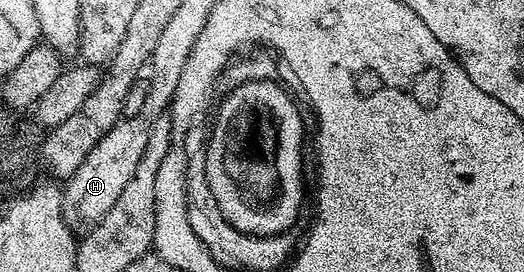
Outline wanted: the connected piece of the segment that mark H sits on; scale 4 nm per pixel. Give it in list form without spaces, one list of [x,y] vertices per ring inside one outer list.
[[[142,116],[120,118],[120,121],[106,133],[97,143],[84,163],[69,178],[66,178],[62,197],[62,217],[72,232],[83,233],[102,219],[108,213],[113,203],[117,201],[125,184],[136,173],[141,155],[149,143],[153,126],[147,125]]]

